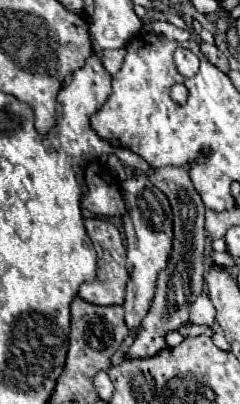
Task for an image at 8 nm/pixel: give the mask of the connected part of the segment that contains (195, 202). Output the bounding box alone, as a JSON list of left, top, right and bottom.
[128,165,206,359]

